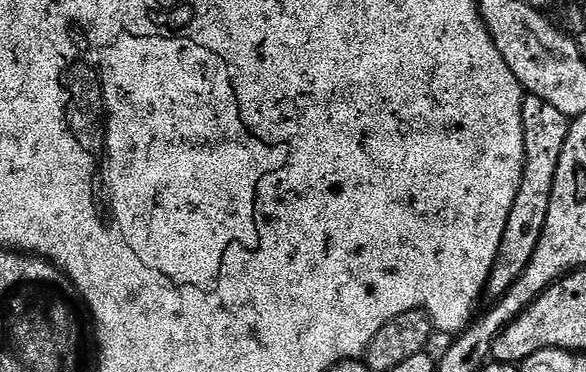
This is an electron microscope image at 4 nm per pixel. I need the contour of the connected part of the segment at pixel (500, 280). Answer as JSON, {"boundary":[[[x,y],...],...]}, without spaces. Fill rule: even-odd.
{"boundary":[[[525,96],[522,103],[522,139],[524,140],[524,170],[514,207],[510,207],[510,219],[506,219],[506,231],[502,231],[502,243],[494,259],[494,267],[488,276],[487,296],[499,299],[516,282],[518,275],[526,271],[526,263],[534,256],[534,247],[542,239],[542,227],[546,227],[546,215],[550,211],[550,195],[554,191],[554,175],[558,175],[558,159],[562,159],[562,147],[566,143],[570,118],[562,115],[558,107],[546,103],[546,99]]]}

